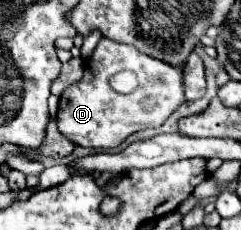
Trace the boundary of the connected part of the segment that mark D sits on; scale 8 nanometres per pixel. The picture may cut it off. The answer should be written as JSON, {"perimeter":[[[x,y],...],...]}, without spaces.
{"perimeter":[[[102,37],[94,53],[84,61],[82,79],[60,95],[58,129],[74,145],[112,149],[140,129],[160,127],[184,101],[180,69],[138,53],[132,45]]]}

